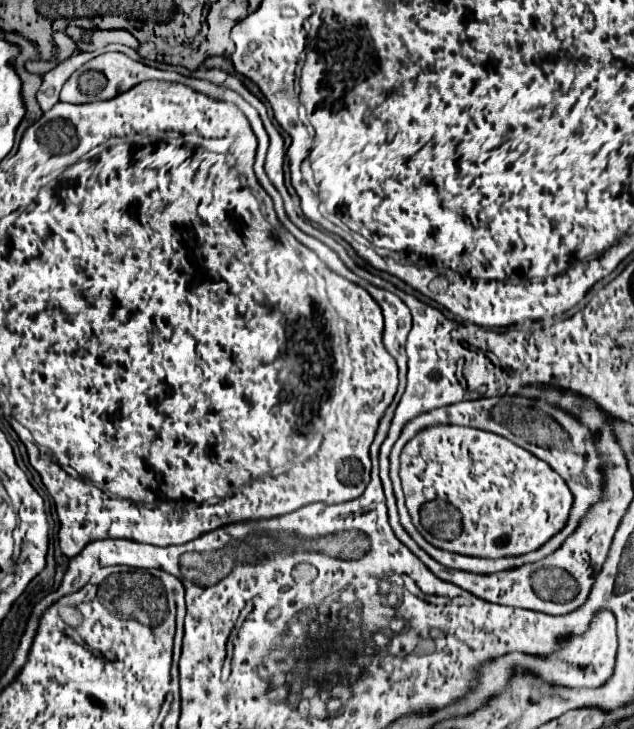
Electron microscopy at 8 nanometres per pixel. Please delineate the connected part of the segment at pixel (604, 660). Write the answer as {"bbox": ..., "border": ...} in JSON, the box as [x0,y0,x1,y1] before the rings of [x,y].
{"bbox":[537,612,617,688],"border":[[[597,612],[585,636],[575,636],[573,640],[567,640],[557,660],[537,660],[537,664],[539,662],[543,664],[541,678],[559,688],[599,688],[611,678],[615,670],[615,654],[617,654],[615,616],[611,612]]]}

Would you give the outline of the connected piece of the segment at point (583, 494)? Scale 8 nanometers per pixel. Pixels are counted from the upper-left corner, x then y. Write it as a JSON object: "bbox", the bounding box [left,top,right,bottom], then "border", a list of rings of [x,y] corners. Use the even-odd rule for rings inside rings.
{"bbox":[389,396,605,574],"border":[[[497,396],[497,398],[479,398],[479,400],[467,400],[467,402],[459,402],[459,404],[449,404],[443,408],[435,408],[431,412],[423,412],[415,418],[411,418],[405,428],[401,430],[399,440],[393,444],[393,450],[389,454],[389,476],[393,482],[393,492],[397,496],[397,506],[399,506],[399,520],[401,526],[405,528],[405,532],[439,564],[453,568],[453,570],[463,570],[463,572],[473,572],[473,574],[497,574],[503,570],[513,570],[537,560],[547,558],[549,554],[553,554],[553,550],[559,550],[563,546],[564,541],[571,535],[579,522],[583,520],[583,516],[603,498],[603,466],[605,462],[601,460],[601,450],[597,448],[597,440],[595,434],[583,426],[579,420],[575,420],[571,414],[563,412],[561,408],[543,402],[543,400],[529,400],[523,396]],[[425,424],[461,424],[461,426],[471,426],[471,428],[479,428],[479,430],[487,430],[493,434],[499,434],[511,442],[515,442],[517,446],[533,452],[535,456],[539,456],[541,460],[545,460],[551,468],[555,468],[555,472],[569,484],[573,496],[575,496],[575,504],[569,516],[567,526],[563,528],[561,534],[553,536],[545,546],[541,546],[537,552],[525,554],[525,556],[517,556],[517,558],[499,558],[499,560],[485,560],[485,558],[473,558],[473,556],[461,556],[461,554],[451,554],[439,548],[433,548],[411,524],[411,518],[407,514],[407,508],[403,504],[403,490],[401,490],[401,480],[399,480],[399,454],[401,448],[407,444],[409,438],[413,438],[417,434],[419,428],[425,428]]]}

